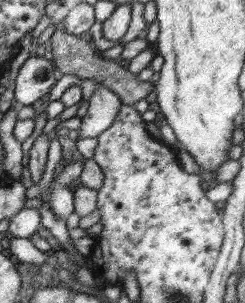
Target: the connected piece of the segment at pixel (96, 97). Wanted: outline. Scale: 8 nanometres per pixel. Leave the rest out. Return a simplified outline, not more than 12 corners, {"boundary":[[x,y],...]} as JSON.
{"boundary":[[106,86],[87,92],[79,139],[98,137],[115,122],[119,95]]}

